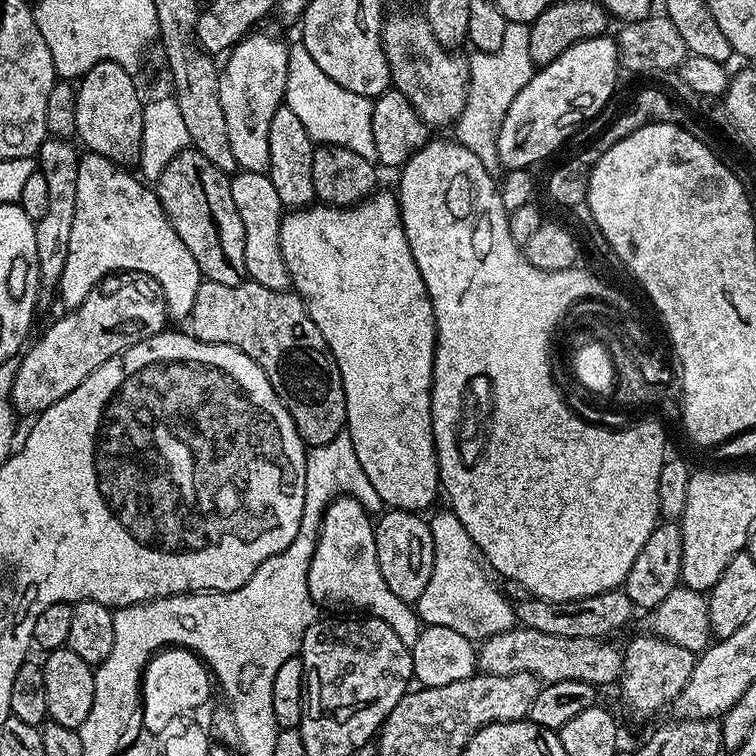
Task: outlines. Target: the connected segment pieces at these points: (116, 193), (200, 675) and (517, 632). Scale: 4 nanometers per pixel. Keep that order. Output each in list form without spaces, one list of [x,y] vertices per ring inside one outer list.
[[[85,151],[81,155],[78,162],[78,198],[74,202],[74,230],[70,230],[70,254],[66,254],[66,270],[62,270],[59,303],[64,303],[63,307],[68,310],[77,308],[105,276],[118,272],[141,272],[158,282],[168,304],[169,317],[173,321],[187,321],[194,310],[194,298],[202,279],[198,262],[194,262],[194,254],[186,250],[186,242],[178,238],[155,191],[143,179],[135,180],[128,172],[131,171],[102,158],[97,152]]]
[[[165,641],[152,648],[142,670],[146,677],[146,732],[166,750],[172,738],[184,736],[188,730],[196,728],[196,706],[204,700],[208,690],[200,657],[182,654],[183,649],[172,650],[172,643]]]
[[[515,626],[508,632],[494,633],[479,645],[478,668],[486,676],[525,672],[537,676],[545,685],[568,682],[570,679],[595,686],[615,685],[624,670],[624,653],[612,642],[600,638],[558,638],[554,634],[542,634],[538,630]]]

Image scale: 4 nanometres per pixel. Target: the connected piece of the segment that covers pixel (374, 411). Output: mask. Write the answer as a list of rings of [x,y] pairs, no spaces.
[[[377,190],[359,204],[353,204],[351,208],[334,208],[321,203],[306,208],[297,208],[289,211],[282,218],[280,241],[282,242],[282,259],[286,262],[291,287],[303,300],[310,318],[314,322],[314,326],[318,326],[322,338],[326,338],[326,346],[332,351],[332,357],[340,371],[346,398],[346,414],[348,415],[346,431],[352,440],[354,454],[358,458],[370,486],[374,486],[381,505],[392,510],[423,513],[425,511],[423,508],[430,507],[435,502],[436,495],[439,497],[442,492],[434,434],[432,433],[432,371],[436,353],[436,323],[430,294],[422,282],[422,274],[414,262],[414,254],[410,250],[410,242],[406,238],[406,230],[402,226],[399,199],[393,193],[391,196],[388,192]]]

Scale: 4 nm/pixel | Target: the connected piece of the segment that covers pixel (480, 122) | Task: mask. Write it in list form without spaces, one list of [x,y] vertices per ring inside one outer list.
[[[527,24],[506,26],[506,35],[498,50],[493,52],[473,51],[468,61],[468,97],[462,114],[454,125],[454,139],[466,146],[466,150],[482,161],[482,166],[493,174],[501,171],[498,158],[498,130],[502,130],[502,121],[506,118],[506,110],[510,110],[510,102],[518,98],[522,86],[530,82],[534,65],[530,58],[530,30]]]

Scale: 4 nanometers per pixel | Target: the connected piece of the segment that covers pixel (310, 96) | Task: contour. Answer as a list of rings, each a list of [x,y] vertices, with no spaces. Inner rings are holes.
[[[303,42],[293,43],[288,49],[286,62],[286,106],[294,110],[294,115],[306,126],[306,134],[317,145],[333,144],[346,146],[346,150],[354,150],[354,154],[362,154],[362,158],[376,160],[374,150],[374,122],[372,121],[373,101],[362,94],[354,94],[354,90],[346,90],[334,82],[314,58],[310,58],[310,50],[306,50]]]

